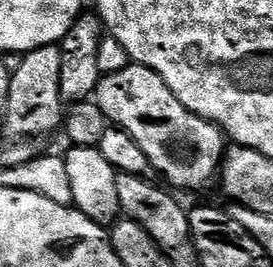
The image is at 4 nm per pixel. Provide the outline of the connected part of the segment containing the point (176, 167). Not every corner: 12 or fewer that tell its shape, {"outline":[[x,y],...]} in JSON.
{"outline":[[155,70],[102,75],[95,99],[166,185],[214,183],[222,129]]}

